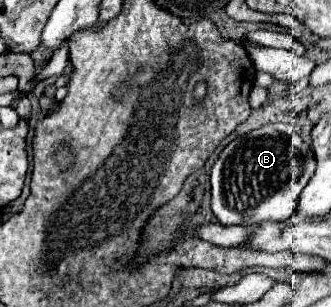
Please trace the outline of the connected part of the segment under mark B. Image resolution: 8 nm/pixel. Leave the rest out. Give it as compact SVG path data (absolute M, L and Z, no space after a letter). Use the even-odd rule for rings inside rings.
M283 123L263 125L247 135L231 141L215 161L211 169L211 209L221 225L261 225L265 221L289 219L297 207L303 187L309 183L315 171L315 157L311 147L299 135L285 135Z

